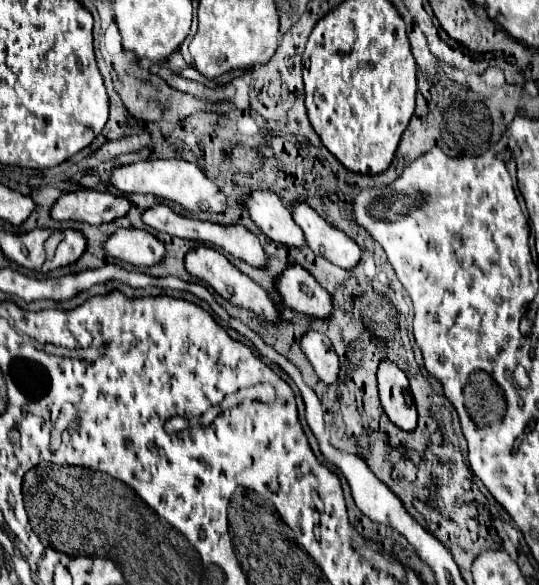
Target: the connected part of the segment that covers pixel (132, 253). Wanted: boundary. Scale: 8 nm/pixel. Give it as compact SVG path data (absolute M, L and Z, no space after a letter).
M118 229L104 243L104 249L110 257L136 267L152 267L166 257L166 245L148 231L138 229Z

